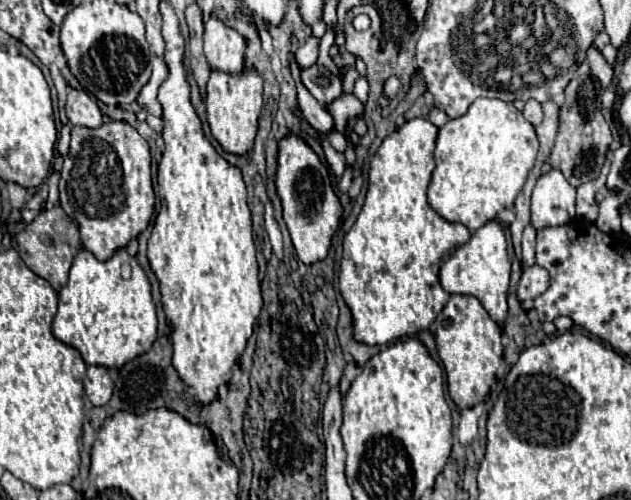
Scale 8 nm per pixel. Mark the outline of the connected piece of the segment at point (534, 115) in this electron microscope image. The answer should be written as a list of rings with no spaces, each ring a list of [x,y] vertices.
[[[528,100],[526,106],[524,106],[524,118],[526,118],[532,126],[538,126],[538,124],[542,122],[542,106],[540,106],[540,102]]]

